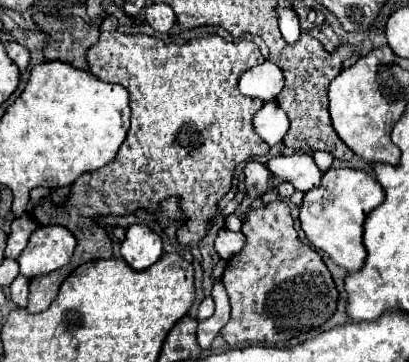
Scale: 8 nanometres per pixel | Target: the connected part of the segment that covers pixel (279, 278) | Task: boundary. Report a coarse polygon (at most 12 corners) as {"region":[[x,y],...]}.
{"region":[[275,200],[223,272],[231,346],[325,324],[339,290]]}

